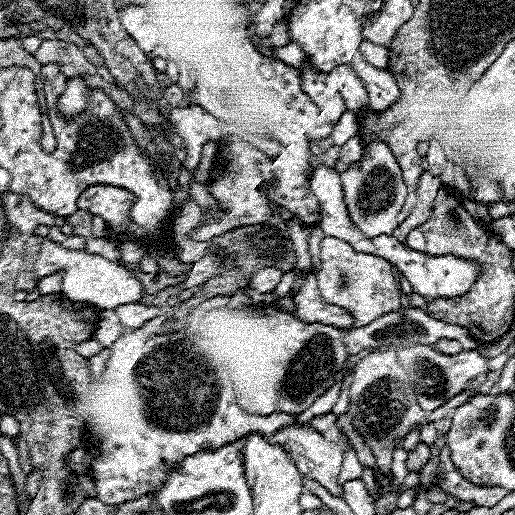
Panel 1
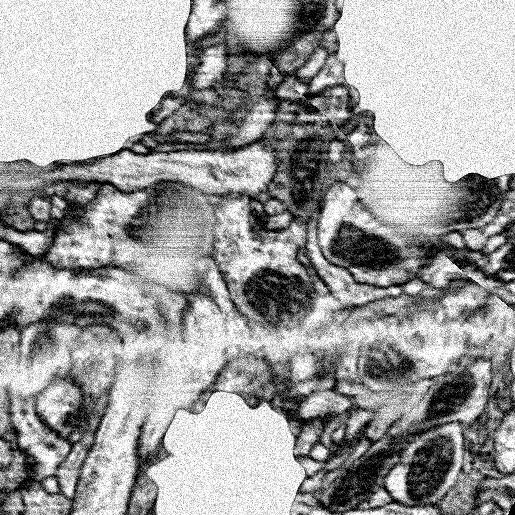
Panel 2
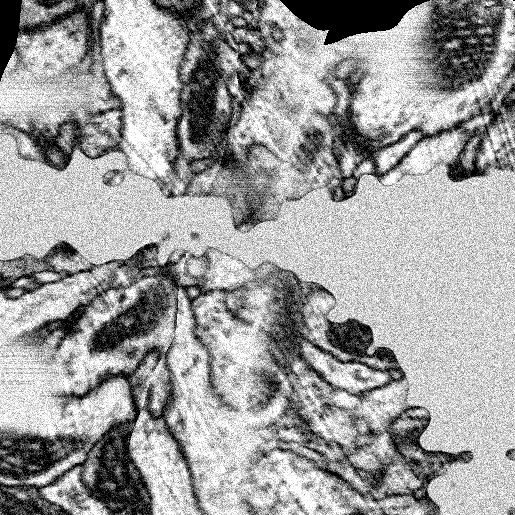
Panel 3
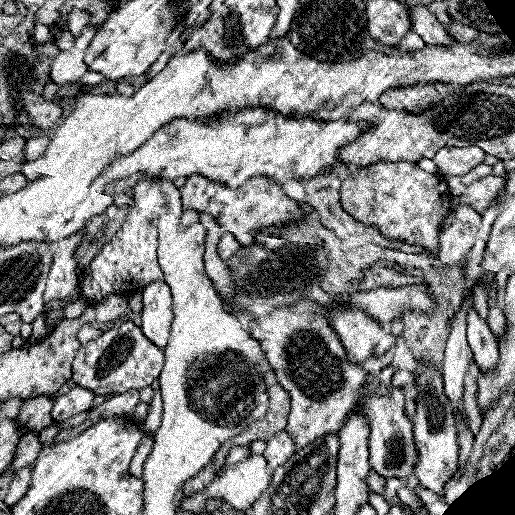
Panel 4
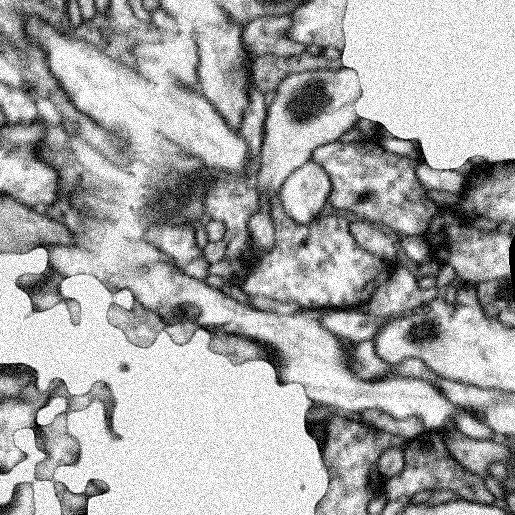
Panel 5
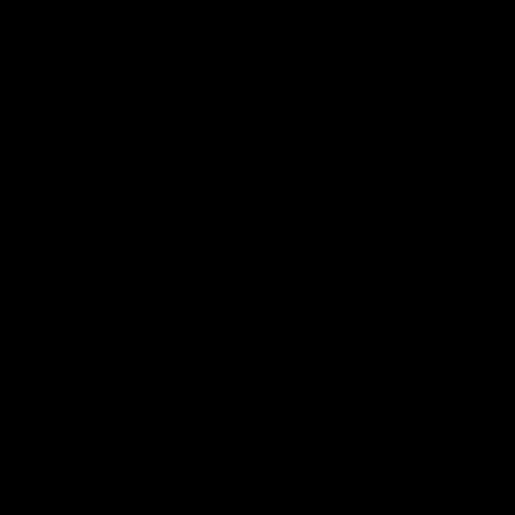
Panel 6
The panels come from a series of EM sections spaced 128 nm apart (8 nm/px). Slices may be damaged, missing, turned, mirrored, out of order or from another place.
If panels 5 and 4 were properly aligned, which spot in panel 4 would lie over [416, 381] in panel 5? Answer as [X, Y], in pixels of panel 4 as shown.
[7, 218]

